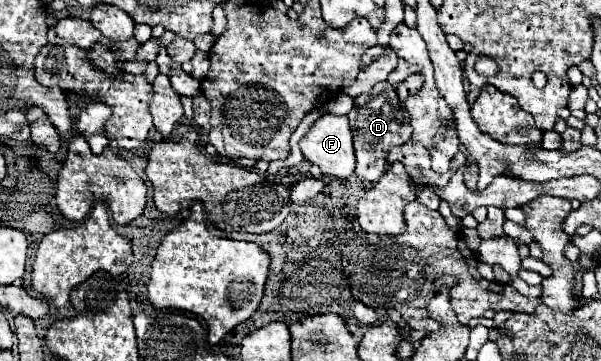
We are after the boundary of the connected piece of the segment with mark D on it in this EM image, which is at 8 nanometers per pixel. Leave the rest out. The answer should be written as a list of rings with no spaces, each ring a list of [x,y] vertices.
[[[378,82],[370,92],[354,98],[354,106],[348,114],[352,134],[354,134],[354,150],[356,150],[356,176],[362,176],[368,182],[378,182],[386,170],[386,154],[390,148],[400,146],[410,140],[412,126],[410,116],[404,110],[400,98],[396,96],[396,88],[390,82]]]

